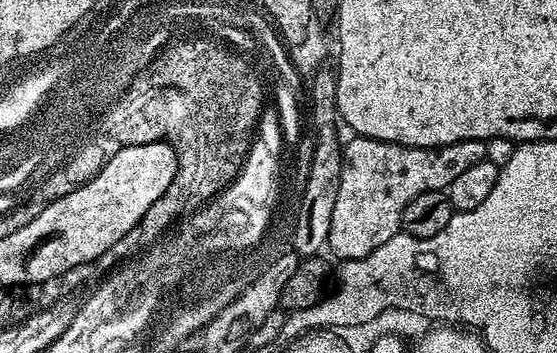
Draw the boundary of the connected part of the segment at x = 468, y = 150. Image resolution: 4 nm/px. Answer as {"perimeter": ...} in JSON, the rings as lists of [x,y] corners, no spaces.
{"perimeter":[[[354,135],[352,139],[346,139],[341,149],[339,194],[335,194],[327,245],[328,251],[333,251],[341,262],[358,260],[371,254],[371,250],[384,248],[389,239],[401,232],[401,215],[411,198],[424,192],[448,190],[459,174],[486,159],[483,140],[451,142],[438,148],[412,148],[373,140],[370,136]]]}

